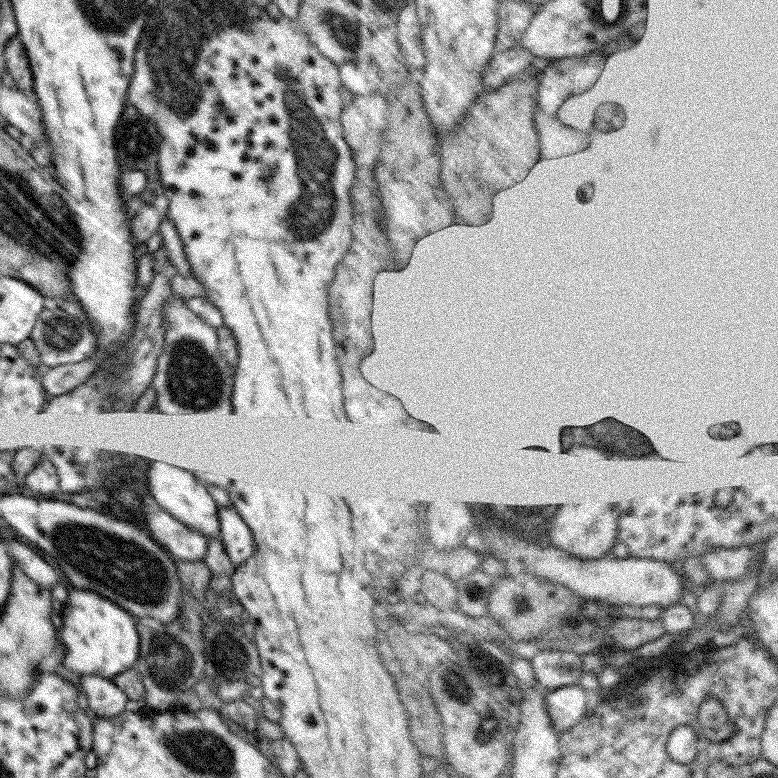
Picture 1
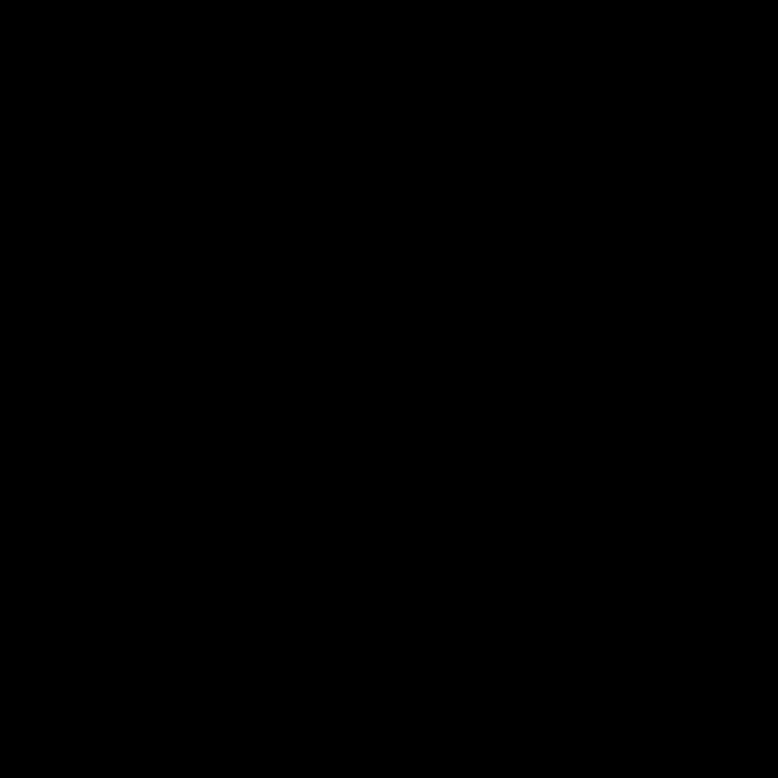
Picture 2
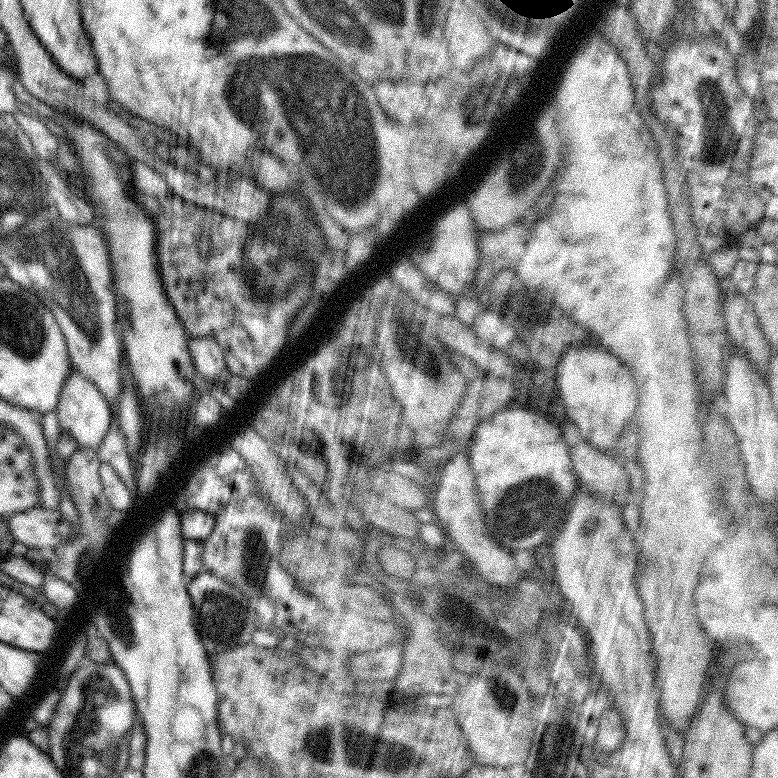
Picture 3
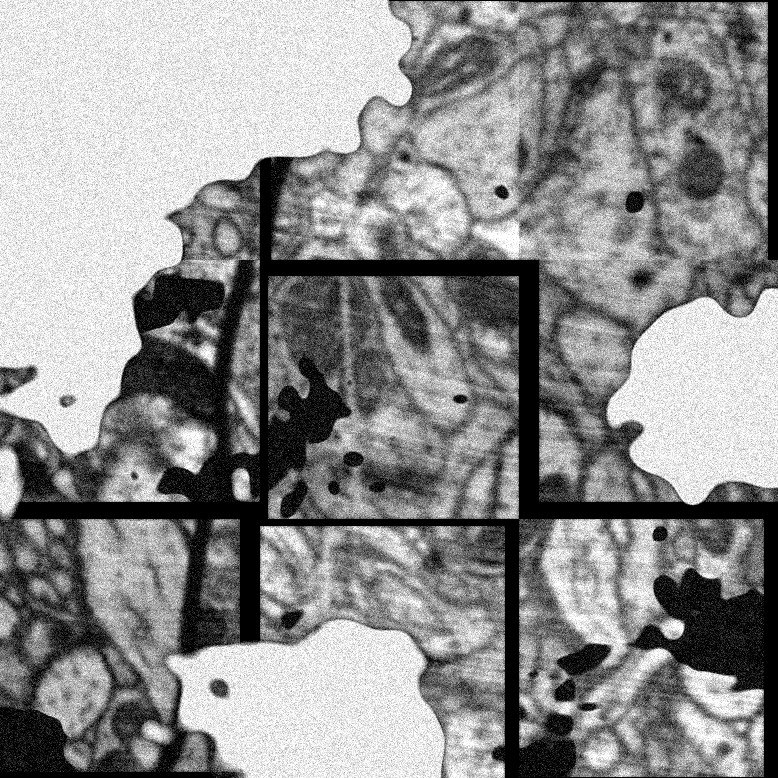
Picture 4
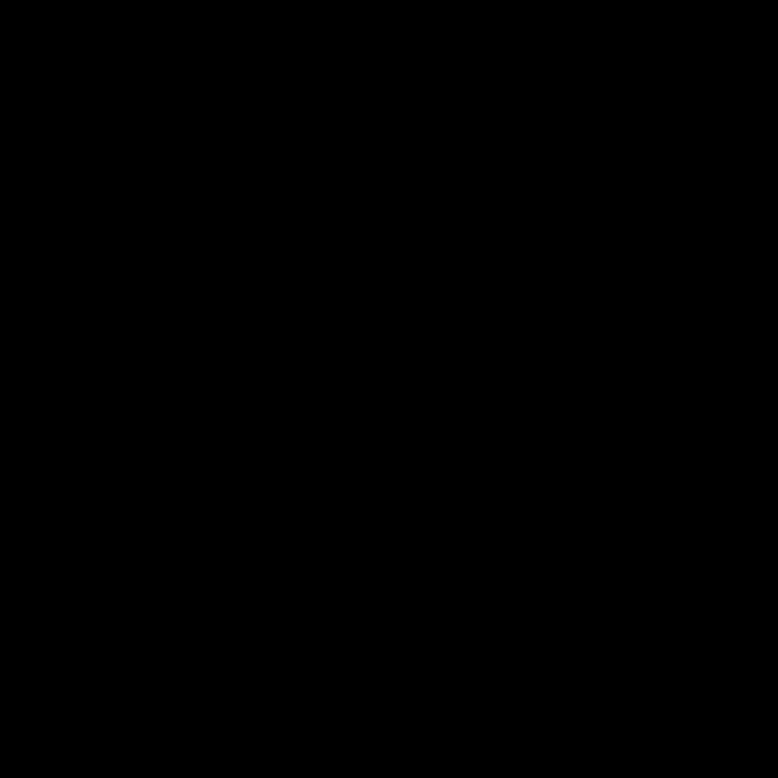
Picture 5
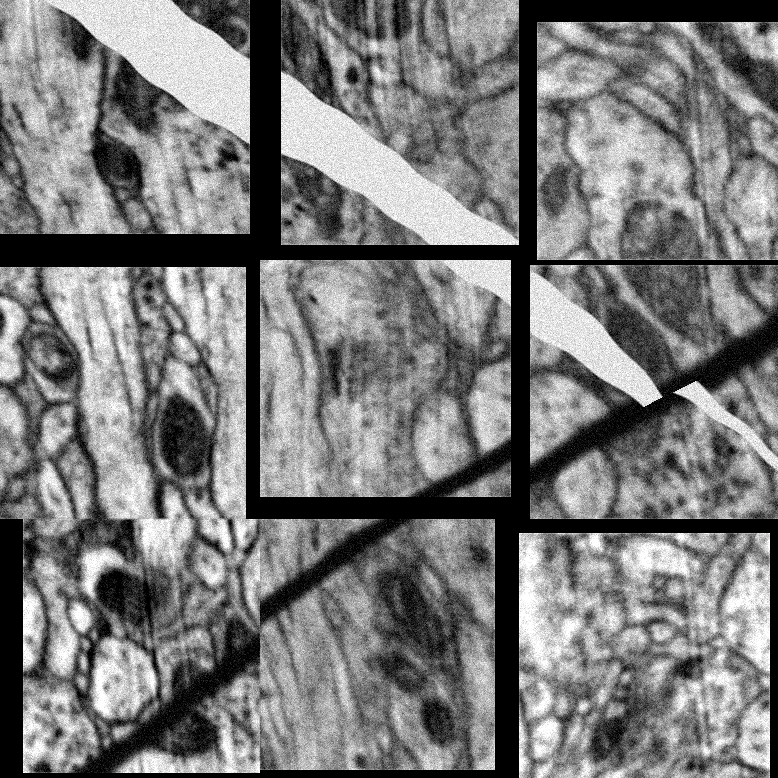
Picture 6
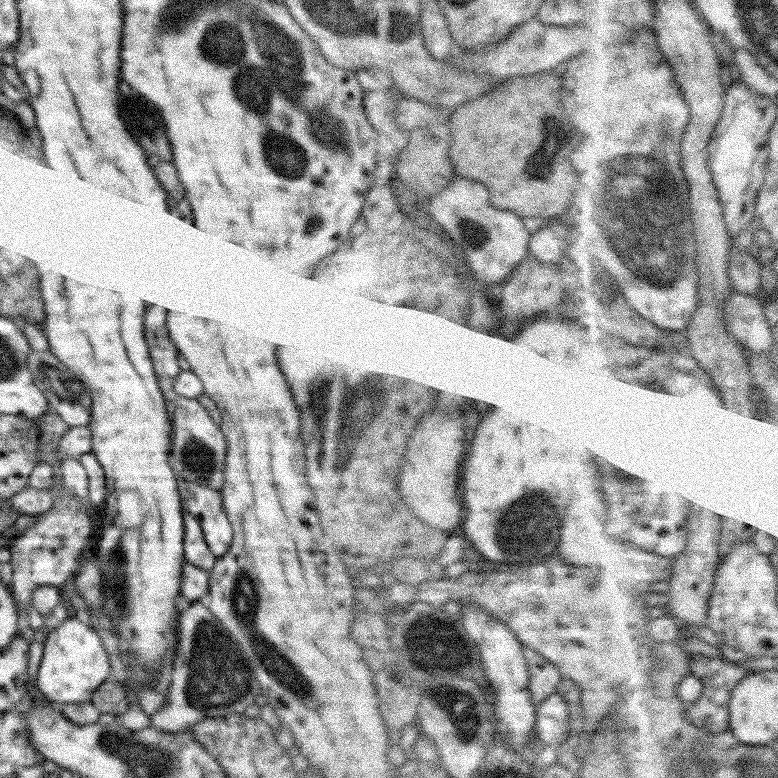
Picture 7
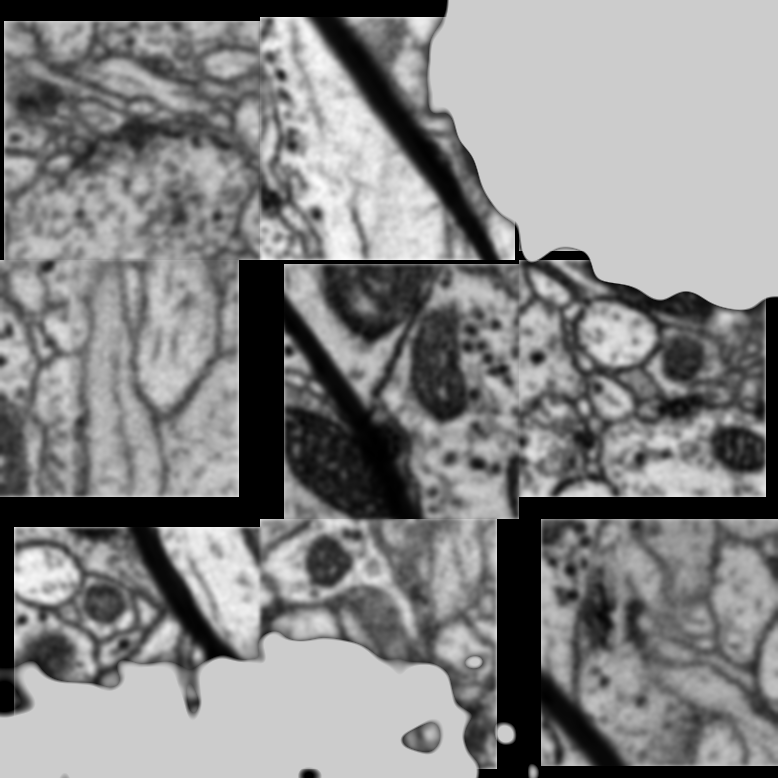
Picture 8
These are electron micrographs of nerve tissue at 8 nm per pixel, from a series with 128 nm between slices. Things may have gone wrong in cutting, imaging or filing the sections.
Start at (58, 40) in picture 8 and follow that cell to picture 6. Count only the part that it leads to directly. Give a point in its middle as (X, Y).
(589, 479)

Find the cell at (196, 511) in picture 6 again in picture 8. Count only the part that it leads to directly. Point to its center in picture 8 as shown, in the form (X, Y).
(546, 754)

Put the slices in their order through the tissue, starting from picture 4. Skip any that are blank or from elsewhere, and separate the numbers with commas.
4, 3, 7, 6, 1, 8

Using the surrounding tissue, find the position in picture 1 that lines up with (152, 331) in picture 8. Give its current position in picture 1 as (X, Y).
(432, 74)

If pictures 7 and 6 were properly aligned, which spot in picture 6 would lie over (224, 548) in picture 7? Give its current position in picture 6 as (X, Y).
(251, 534)

